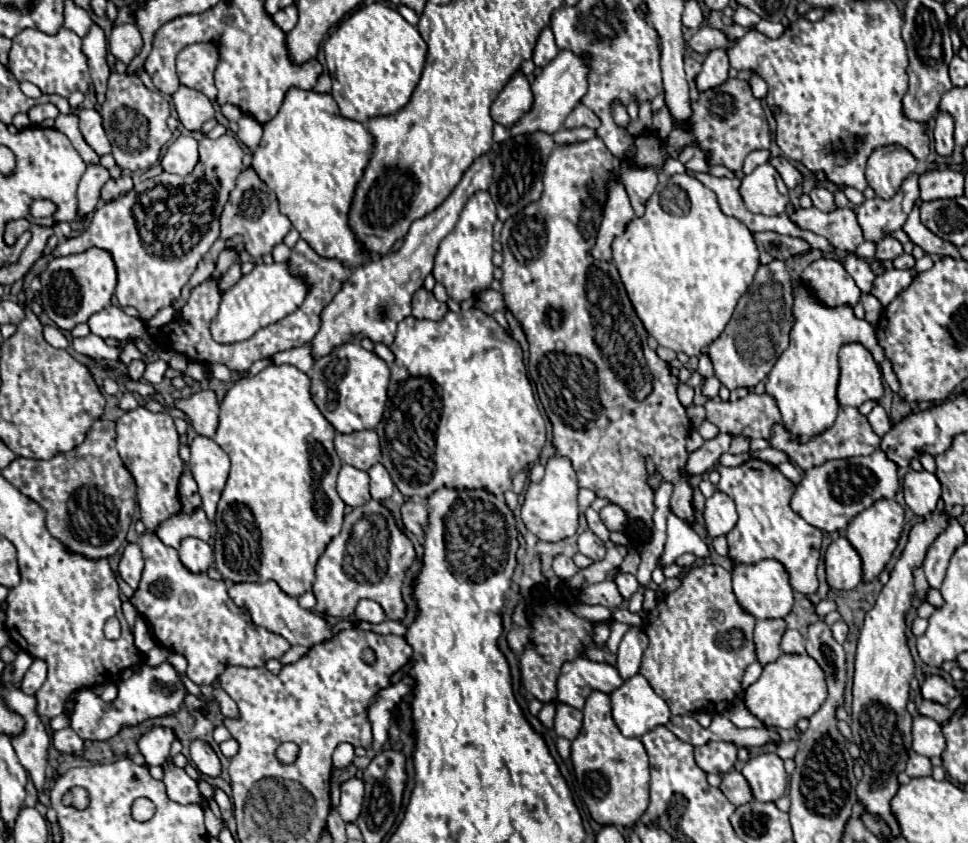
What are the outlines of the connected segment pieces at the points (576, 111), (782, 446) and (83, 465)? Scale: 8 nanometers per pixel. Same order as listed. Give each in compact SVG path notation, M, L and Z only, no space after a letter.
M577 104L573 108L573 112L567 116L565 128L579 128L579 126L587 126L587 128L597 130L601 126L601 122L599 122L599 118L589 108L585 108L583 104Z
M841 406L835 424L833 424L829 430L825 430L823 434L811 438L807 444L795 442L795 440L789 436L789 432L785 430L785 426L783 426L781 422L775 424L775 426L773 426L773 440L771 440L771 446L777 448L777 450L787 452L787 454L791 456L793 464L797 464L799 468L809 470L809 468L813 468L813 466L825 464L827 460L853 458L853 456L869 456L869 454L873 454L873 452L879 448L879 442L881 442L881 438L871 430L867 416L859 414L859 410L853 408L853 406Z
M97 420L93 428L87 432L83 444L73 448L71 452L57 454L51 460L31 460L31 458L15 458L3 472L9 482L13 482L25 496L39 502L47 512L47 528L51 536L57 536L71 552L81 552L93 560L113 556L125 540L127 528L131 524L131 512L135 510L135 480L131 472L125 468L123 460L115 448L115 422Z

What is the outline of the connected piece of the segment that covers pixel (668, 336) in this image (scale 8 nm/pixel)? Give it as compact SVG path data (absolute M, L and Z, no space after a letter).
M675 174L661 178L657 190L645 204L645 214L633 218L625 232L613 240L613 264L619 270L639 320L659 346L685 352L687 356L701 356L705 346L723 332L737 300L753 282L759 268L759 252L745 224L721 212L713 190L691 176Z

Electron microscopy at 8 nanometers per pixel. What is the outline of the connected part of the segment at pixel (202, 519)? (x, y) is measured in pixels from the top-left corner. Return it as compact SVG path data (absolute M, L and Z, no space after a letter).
M195 508L193 514L185 514L179 512L175 516L171 516L169 520L165 520L157 532L155 532L167 546L171 548L179 548L179 542L187 536L193 538L201 538L201 540L209 540L211 538L211 522L207 520L203 508Z

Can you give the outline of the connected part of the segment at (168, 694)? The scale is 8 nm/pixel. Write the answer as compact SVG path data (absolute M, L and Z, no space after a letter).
M167 662L159 666L143 664L139 672L135 672L129 680L123 680L121 684L118 684L118 697L111 703L103 702L91 690L81 690L73 694L69 698L69 700L75 700L71 728L83 740L109 740L115 734L119 734L125 724L139 726L141 722L151 720L151 718L163 718L163 716L177 714L183 706L185 696L187 696L187 688L171 664Z

